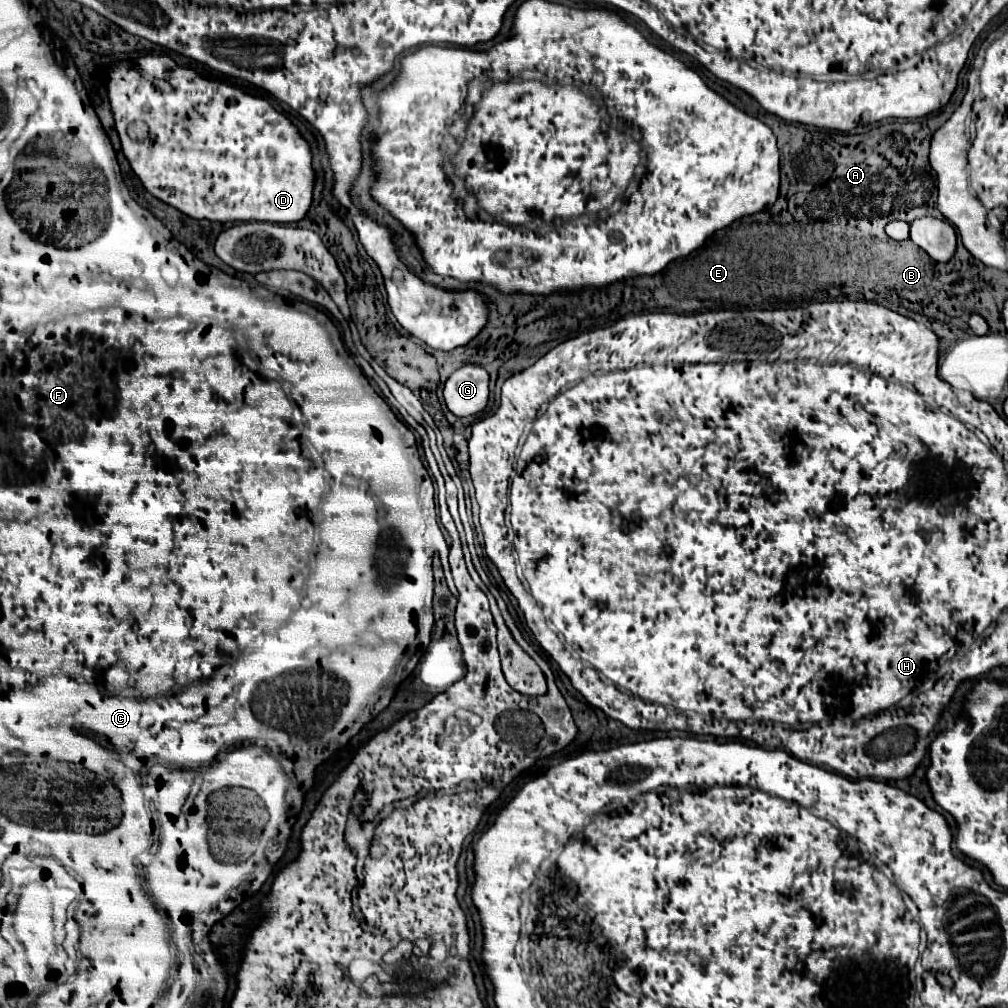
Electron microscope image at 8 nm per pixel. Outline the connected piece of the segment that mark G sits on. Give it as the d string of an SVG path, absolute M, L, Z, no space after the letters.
M462 366L444 384L444 400L454 416L474 416L488 404L488 372L482 366Z

